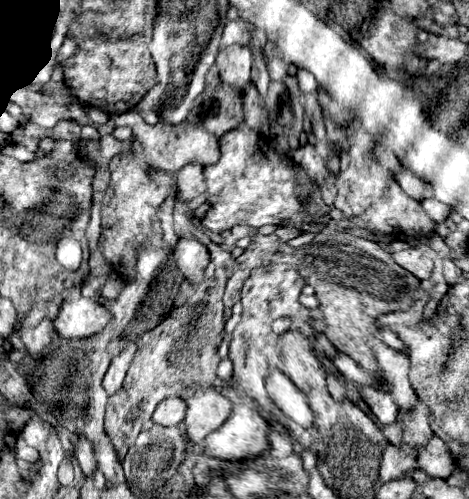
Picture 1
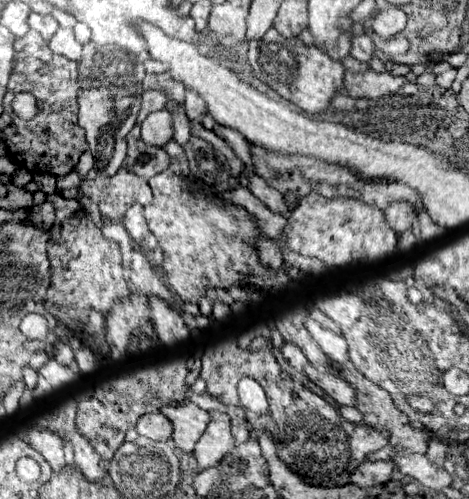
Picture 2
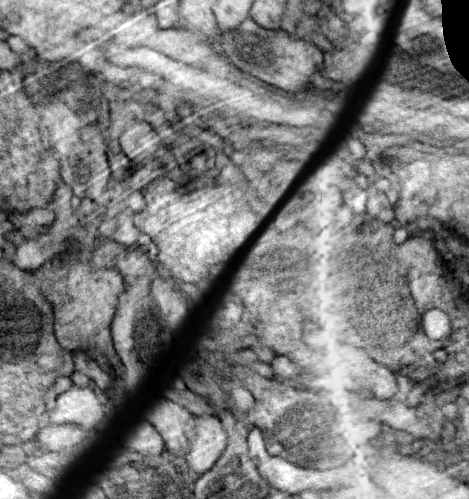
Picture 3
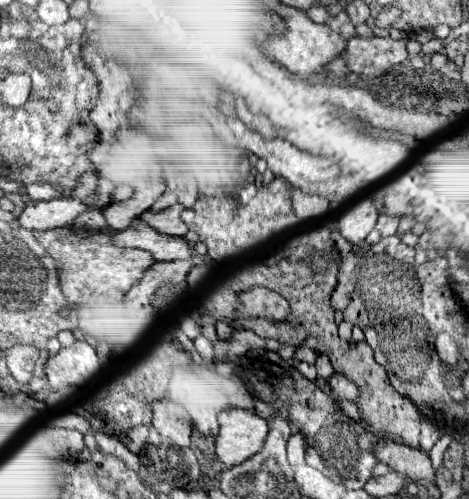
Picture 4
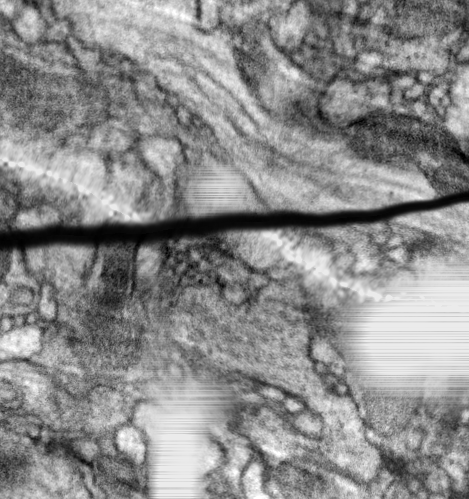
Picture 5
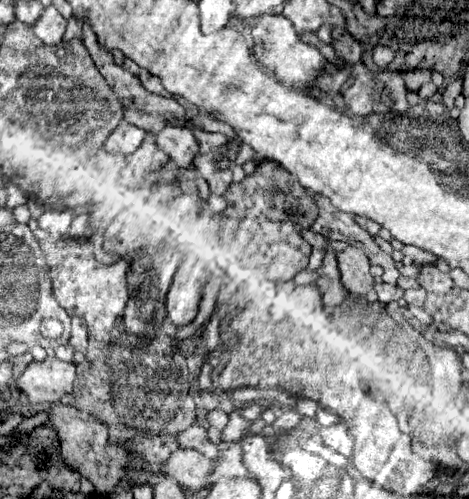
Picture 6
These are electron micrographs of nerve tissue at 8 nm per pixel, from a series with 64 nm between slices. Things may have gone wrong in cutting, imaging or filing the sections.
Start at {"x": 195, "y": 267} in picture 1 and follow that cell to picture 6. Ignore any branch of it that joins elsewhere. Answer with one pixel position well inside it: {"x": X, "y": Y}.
{"x": 185, "y": 288}

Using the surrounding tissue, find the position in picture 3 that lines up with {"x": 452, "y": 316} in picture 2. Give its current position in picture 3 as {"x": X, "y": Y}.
{"x": 437, "y": 245}

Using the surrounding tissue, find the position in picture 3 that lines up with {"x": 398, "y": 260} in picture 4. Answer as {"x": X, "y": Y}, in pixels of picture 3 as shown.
{"x": 377, "y": 240}

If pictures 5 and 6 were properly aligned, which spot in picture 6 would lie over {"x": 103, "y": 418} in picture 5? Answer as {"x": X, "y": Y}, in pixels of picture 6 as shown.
{"x": 139, "y": 471}

